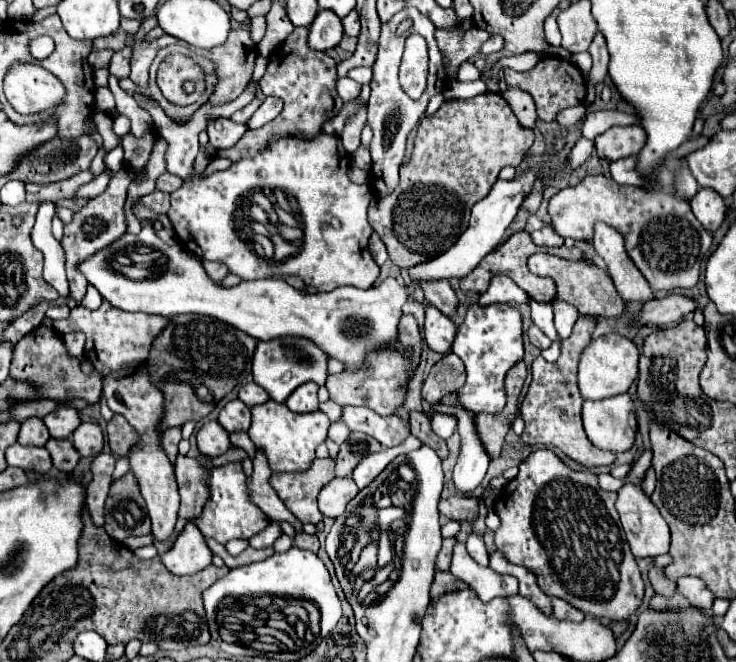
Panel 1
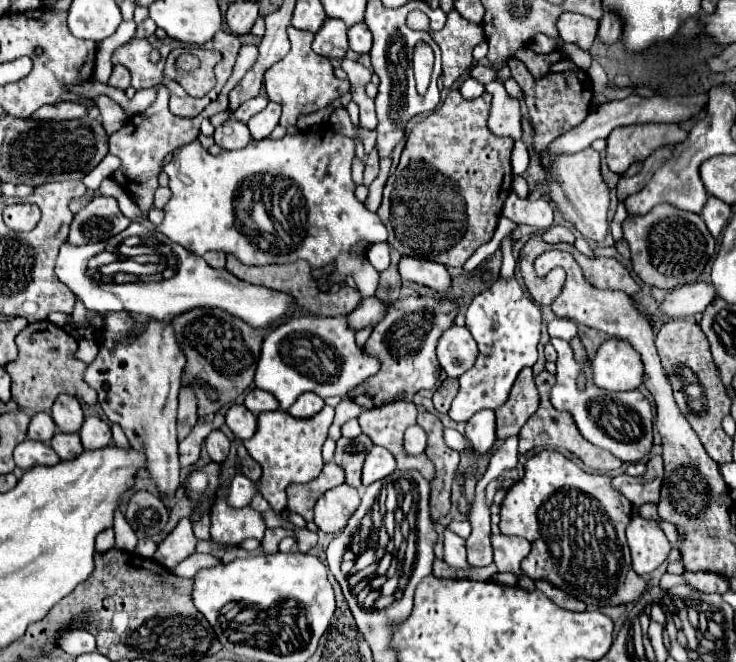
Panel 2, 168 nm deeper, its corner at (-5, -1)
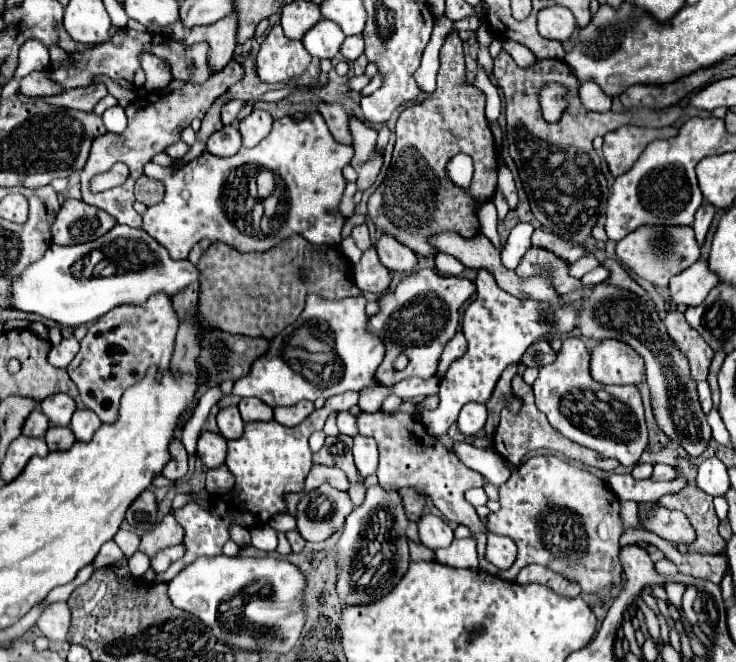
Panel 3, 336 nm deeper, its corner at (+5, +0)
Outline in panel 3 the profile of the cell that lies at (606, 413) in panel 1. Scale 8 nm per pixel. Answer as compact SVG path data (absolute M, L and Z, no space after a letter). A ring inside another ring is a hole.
M579 337L563 339L555 363L541 367L533 391L539 411L543 411L549 423L567 439L595 449L603 457L613 457L625 467L635 465L645 451L647 427L637 387L611 387L593 381L589 375L589 353Z

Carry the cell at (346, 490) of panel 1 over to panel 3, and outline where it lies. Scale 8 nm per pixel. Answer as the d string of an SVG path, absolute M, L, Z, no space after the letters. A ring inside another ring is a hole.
M321 485L303 495L297 505L297 531L305 541L325 541L343 527L353 503L345 491Z

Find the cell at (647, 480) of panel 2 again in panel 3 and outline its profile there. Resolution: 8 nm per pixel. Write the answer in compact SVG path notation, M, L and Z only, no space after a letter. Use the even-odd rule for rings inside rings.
M663 463L653 465L651 481L671 481L671 479L675 479L675 469L671 465L663 465Z

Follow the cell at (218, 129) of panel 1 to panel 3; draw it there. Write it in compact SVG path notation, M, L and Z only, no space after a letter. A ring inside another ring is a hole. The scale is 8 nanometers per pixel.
M223 125L223 129L215 131L207 139L207 151L217 157L229 157L235 155L241 147L241 133L233 125Z

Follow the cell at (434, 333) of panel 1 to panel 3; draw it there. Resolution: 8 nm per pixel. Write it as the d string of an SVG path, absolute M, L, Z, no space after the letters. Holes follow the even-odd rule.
M457 331L453 335L453 339L445 345L441 357L439 357L439 367L437 367L437 377L445 377L445 373L449 371L449 367L453 365L453 361L457 361L459 357L465 355L465 337L461 331Z

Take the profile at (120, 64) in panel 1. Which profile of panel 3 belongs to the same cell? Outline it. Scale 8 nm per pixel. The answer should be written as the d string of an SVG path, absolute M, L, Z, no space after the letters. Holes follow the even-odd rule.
M95 83L95 85L89 85L89 87L71 89L71 91L53 95L53 97L45 97L45 103L51 103L51 105L63 107L63 109L93 111L97 101L103 99L105 95L107 95L107 87L103 83Z

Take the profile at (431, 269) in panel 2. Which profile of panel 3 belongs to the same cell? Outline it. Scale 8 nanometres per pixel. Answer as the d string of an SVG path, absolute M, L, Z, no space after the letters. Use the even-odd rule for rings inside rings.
M383 235L379 241L377 241L377 253L379 253L379 259L381 263L389 269L389 271L405 271L405 273L413 273L417 271L417 255L401 245L399 241L393 241L393 237L389 235Z

